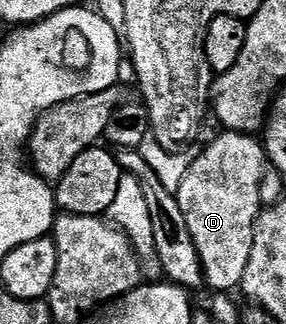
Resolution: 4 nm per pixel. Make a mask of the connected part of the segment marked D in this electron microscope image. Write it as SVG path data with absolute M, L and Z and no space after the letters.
M225 131L196 156L176 193L205 270L206 284L213 286L214 292L229 293L232 287L240 288L243 273L247 273L257 216L263 210L260 189L266 170L267 156L260 138Z

